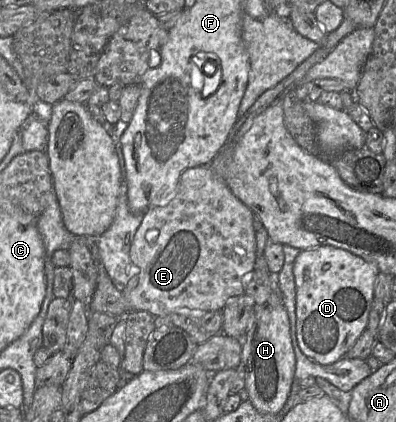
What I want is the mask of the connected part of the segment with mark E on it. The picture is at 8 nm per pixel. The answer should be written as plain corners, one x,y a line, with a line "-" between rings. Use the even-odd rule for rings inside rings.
345,17
335,31
327,34
319,49
275,87
266,90
258,97
247,112
236,121
228,135
227,142
209,164
186,169
181,174
169,202
163,206
154,206
144,213
130,247
130,267
128,269
128,282
138,275
138,284
132,289
126,285
122,291
129,311
142,310
156,317
173,312
222,310
230,298
245,292
246,281
255,269
256,244
253,212
232,193
223,180
232,163
234,148
250,128
256,116
292,92
306,72
314,64
321,62
344,37
355,29
357,29
355,23

